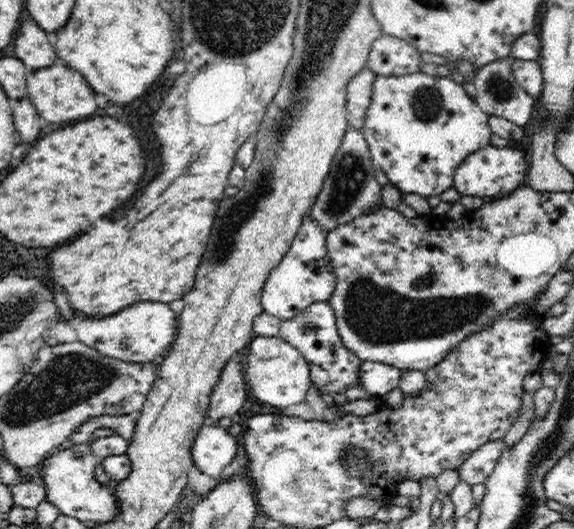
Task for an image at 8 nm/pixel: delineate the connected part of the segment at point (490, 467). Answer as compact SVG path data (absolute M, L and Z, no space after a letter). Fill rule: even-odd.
M491 441L487 445L482 445L471 457L459 467L459 481L465 482L469 486L484 483L493 473L495 466L500 460L500 456L507 451L505 443L501 441Z

